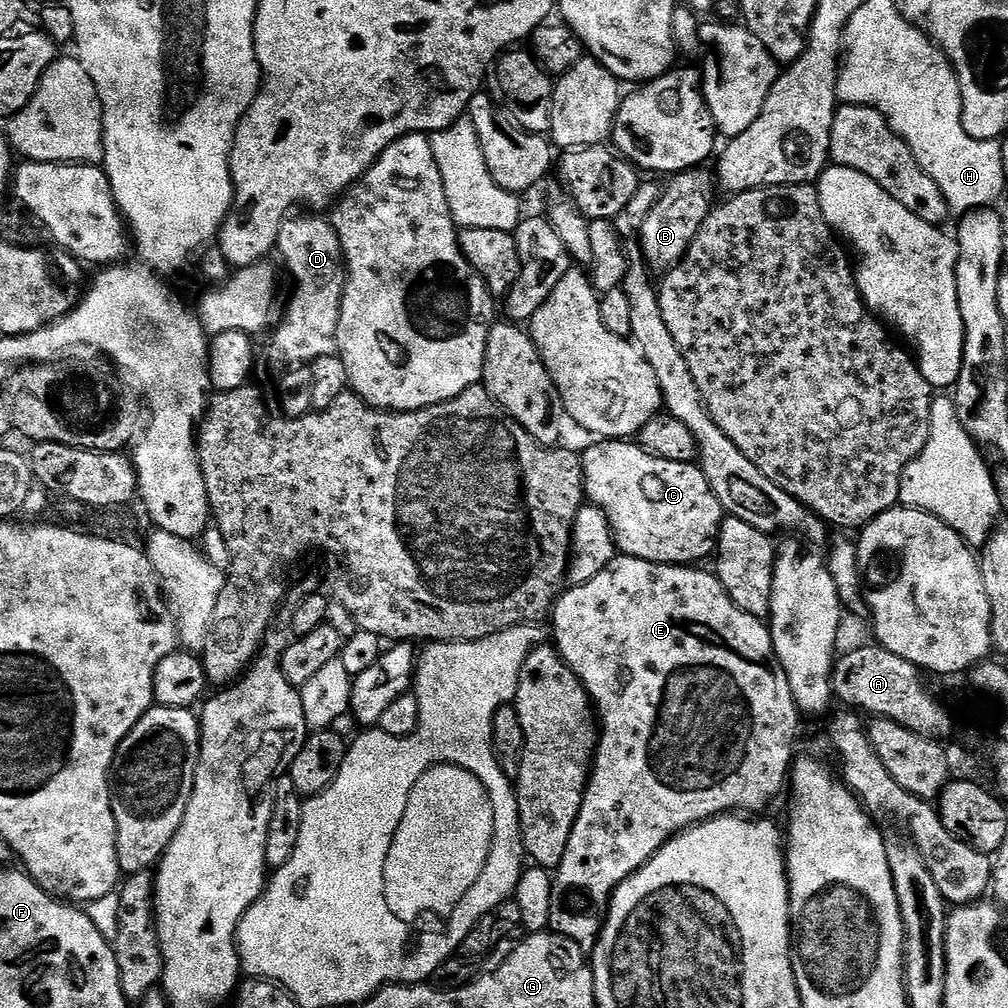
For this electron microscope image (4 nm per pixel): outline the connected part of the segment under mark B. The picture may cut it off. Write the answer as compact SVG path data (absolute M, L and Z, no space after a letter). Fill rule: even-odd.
M707 167L688 168L685 172L675 173L667 185L663 185L658 202L654 202L654 210L646 214L646 218L638 225L638 241L641 252L653 273L663 274L671 270L690 250L690 242L698 238L698 230L702 222L706 222L708 213L714 207L712 195L718 192L718 181Z

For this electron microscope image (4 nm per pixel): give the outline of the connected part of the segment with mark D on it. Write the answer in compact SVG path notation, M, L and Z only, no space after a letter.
M320 214L289 215L280 228L276 248L296 285L280 329L272 336L272 360L286 366L312 366L323 356L337 355L336 335L344 293L346 265L342 242L331 219Z

